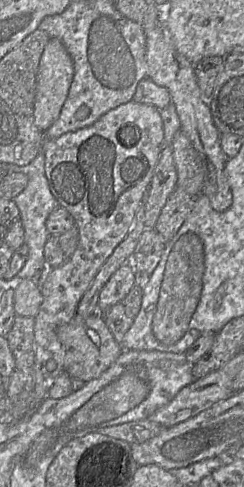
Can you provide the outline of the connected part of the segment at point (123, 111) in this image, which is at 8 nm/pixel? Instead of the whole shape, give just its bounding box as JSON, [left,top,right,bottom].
[35,100,165,402]

